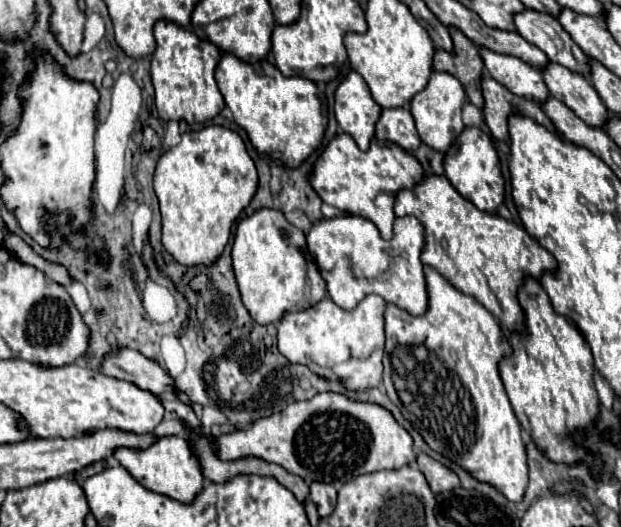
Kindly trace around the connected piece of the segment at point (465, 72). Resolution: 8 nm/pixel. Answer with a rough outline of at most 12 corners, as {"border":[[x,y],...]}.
{"border":[[456,27],[454,51],[436,49],[434,69],[452,73],[468,99],[482,107],[482,57]]}

